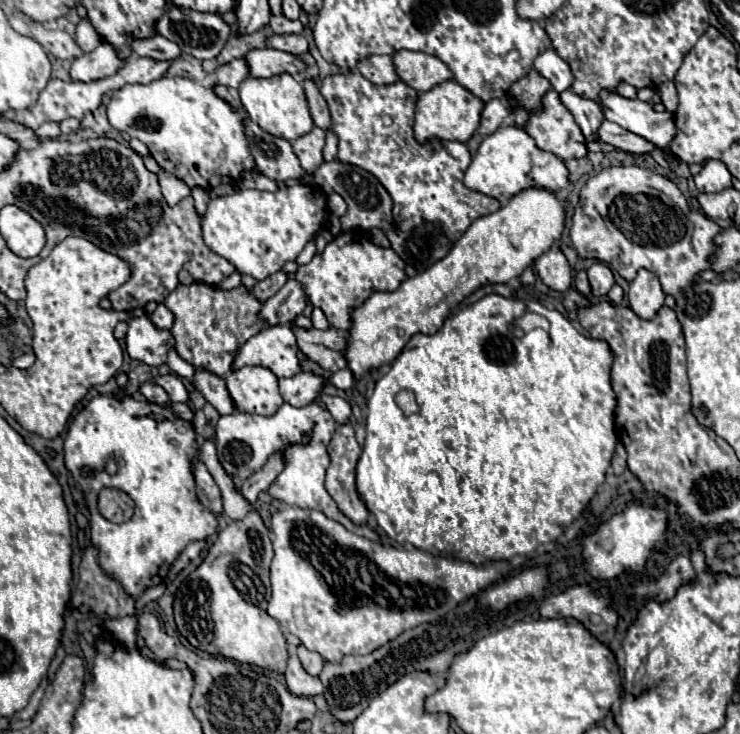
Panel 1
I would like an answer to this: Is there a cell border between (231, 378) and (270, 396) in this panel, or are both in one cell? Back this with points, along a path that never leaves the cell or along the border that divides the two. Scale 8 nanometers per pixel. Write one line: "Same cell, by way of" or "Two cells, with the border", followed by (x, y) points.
Same cell, by way of (243, 403)

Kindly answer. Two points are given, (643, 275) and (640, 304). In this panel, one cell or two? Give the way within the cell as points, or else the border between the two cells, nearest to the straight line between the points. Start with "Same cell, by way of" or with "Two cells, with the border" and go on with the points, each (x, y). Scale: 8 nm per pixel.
Same cell, by way of (646, 290)

